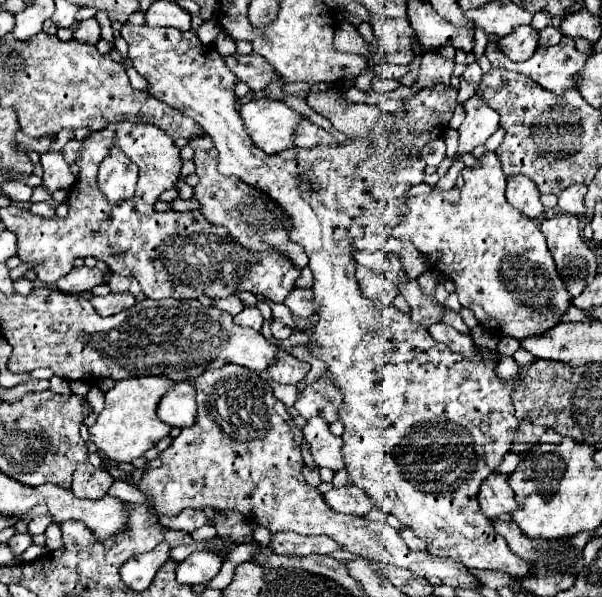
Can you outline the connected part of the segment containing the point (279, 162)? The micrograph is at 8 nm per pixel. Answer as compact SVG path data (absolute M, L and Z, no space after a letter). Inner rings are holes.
M128 24L122 26L122 38L130 46L128 56L134 62L136 72L148 80L146 94L198 122L214 140L218 150L218 170L266 192L288 216L290 240L304 246L310 258L308 266L314 274L314 300L320 304L320 320L316 328L312 328L312 342L316 344L312 354L328 364L328 370L334 374L334 384L344 392L344 406L340 410L340 422L344 424L342 454L352 484L370 496L376 510L386 510L404 526L412 528L416 536L424 538L428 554L452 558L462 562L466 568L498 570L516 578L530 576L532 564L510 552L506 540L494 532L492 520L482 514L476 500L482 480L490 476L502 462L504 454L510 452L518 430L514 404L510 400L512 390L494 370L498 364L496 346L500 336L490 328L476 326L472 330L472 338L482 350L476 356L466 358L452 352L448 346L438 344L428 330L416 324L408 314L394 306L384 306L378 300L366 298L354 278L352 252L364 250L366 246L384 246L384 242L392 236L392 228L406 216L408 190L424 182L426 162L422 160L422 148L430 140L442 136L444 128L448 128L454 108L458 106L456 88L442 84L422 88L412 98L404 100L406 118L386 112L386 120L382 120L376 128L376 134L394 134L384 136L390 142L386 152L372 154L372 142L368 138L356 138L332 146L292 146L284 152L268 156L250 144L250 138L244 132L236 110L238 98L234 94L238 78L234 72L230 72L224 56L218 54L214 44L202 44L194 32ZM398 146L404 146L404 158L400 160L396 156ZM410 146L418 150L412 154Z

